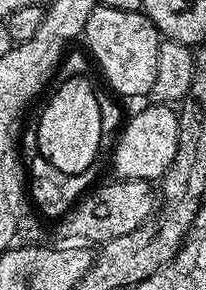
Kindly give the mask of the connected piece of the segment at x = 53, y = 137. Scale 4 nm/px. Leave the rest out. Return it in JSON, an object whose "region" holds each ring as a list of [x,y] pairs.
{"region":[[[84,76],[61,80],[37,120],[36,155],[68,176],[88,173],[101,148],[101,104],[90,80]]]}

